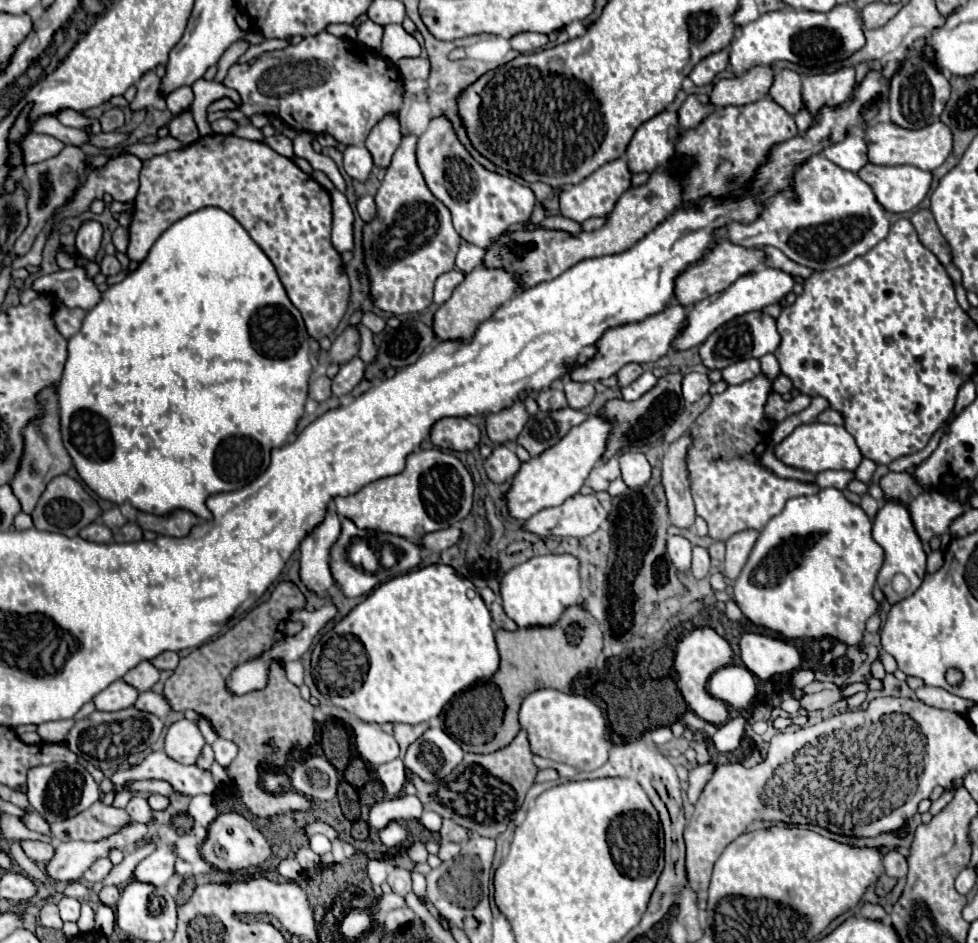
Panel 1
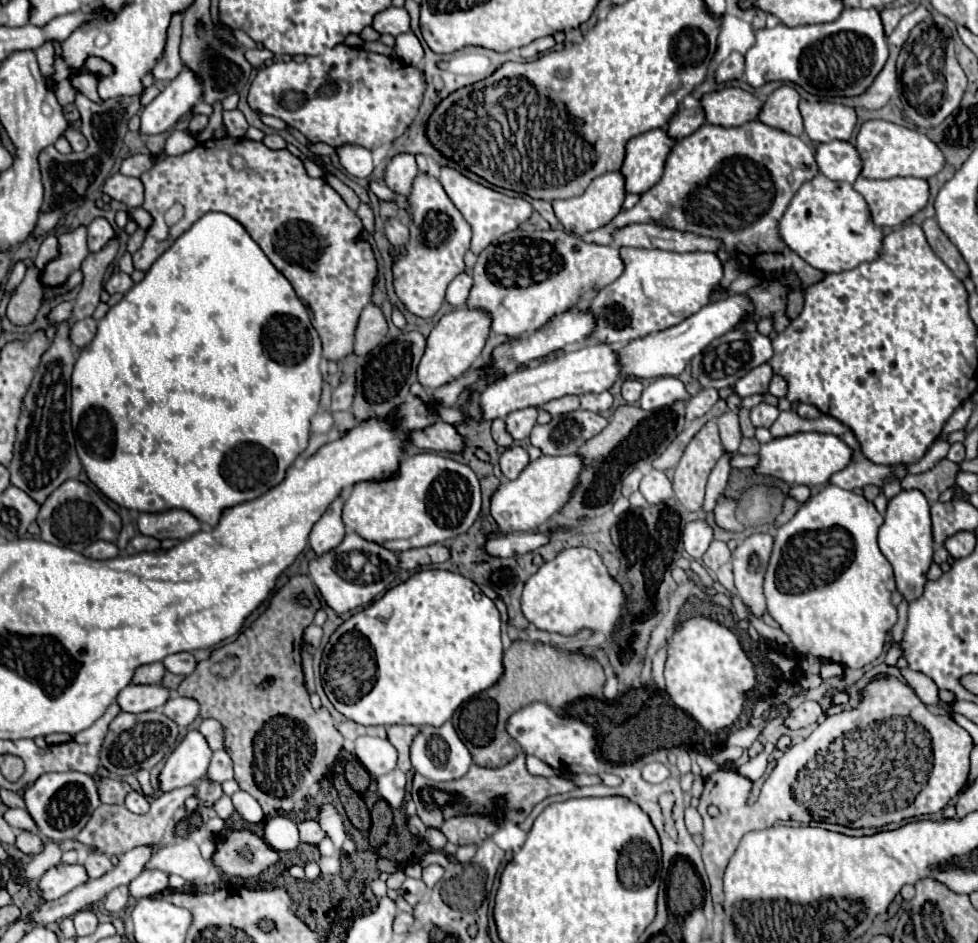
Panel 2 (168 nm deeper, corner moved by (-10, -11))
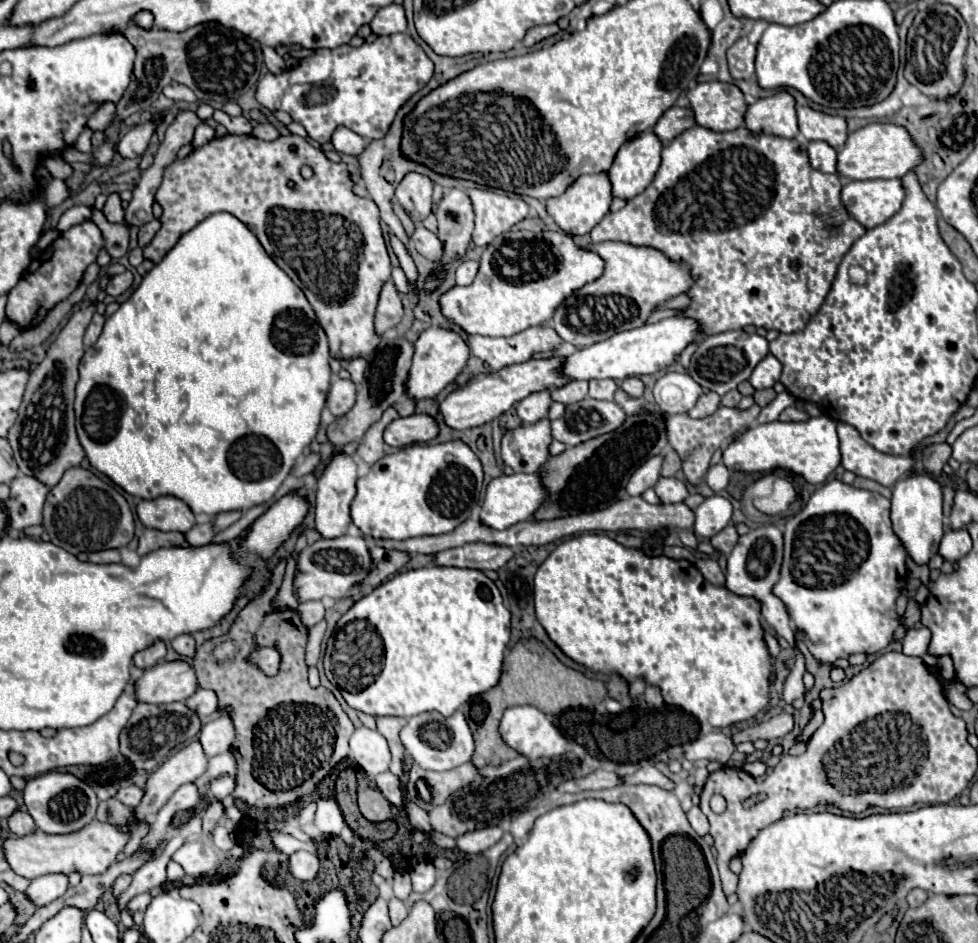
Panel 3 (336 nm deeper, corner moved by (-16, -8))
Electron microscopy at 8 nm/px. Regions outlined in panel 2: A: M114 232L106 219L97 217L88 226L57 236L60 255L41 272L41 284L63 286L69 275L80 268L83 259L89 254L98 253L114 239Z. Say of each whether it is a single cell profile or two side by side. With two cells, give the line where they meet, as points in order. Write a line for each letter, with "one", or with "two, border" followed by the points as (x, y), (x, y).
A: two, border (87, 226), (86, 245), (89, 253)

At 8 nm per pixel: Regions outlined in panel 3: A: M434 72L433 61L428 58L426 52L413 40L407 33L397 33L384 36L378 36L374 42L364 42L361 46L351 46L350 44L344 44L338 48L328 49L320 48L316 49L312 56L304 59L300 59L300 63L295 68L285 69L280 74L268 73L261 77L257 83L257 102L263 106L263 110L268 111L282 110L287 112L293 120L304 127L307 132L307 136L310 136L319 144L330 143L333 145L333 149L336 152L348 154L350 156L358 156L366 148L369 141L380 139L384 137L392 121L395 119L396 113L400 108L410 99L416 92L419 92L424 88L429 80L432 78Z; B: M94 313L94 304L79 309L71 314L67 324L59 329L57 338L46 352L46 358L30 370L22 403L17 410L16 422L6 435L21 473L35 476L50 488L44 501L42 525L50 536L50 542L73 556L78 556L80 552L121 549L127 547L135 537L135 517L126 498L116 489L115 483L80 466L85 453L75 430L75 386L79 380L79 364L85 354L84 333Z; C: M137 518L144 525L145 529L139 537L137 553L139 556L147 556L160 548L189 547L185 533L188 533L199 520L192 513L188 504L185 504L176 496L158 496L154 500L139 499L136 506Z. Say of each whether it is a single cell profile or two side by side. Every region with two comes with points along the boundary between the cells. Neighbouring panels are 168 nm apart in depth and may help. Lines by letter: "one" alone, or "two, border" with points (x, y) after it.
A: two, border (331, 140), (331, 133), (339, 125), (345, 125), (368, 141)
B: two, border (79, 466), (70, 467), (50, 489)
C: two, border (145, 529), (155, 528), (184, 533)

